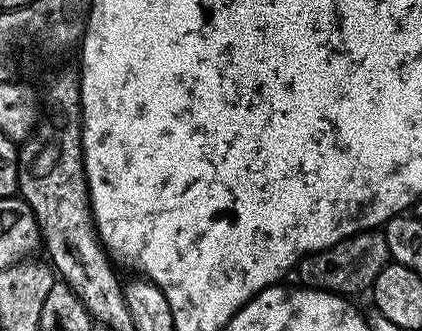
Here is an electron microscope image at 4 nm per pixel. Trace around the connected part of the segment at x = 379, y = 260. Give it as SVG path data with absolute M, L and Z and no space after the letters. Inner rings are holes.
M382 230L358 231L356 235L345 237L300 259L297 264L298 282L305 287L314 287L317 291L331 291L335 295L356 297L355 295L362 291L370 292L374 288L381 269L387 267L390 259L389 245Z

